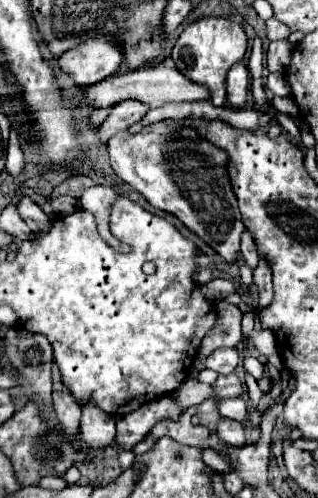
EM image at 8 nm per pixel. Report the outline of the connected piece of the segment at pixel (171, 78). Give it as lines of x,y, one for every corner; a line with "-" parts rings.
156,65
150,69
140,69
140,71
130,71
130,73
116,73
106,77
102,83
96,83
92,87
86,87
82,93
86,97
80,101
80,105
86,105
90,109
106,109
112,105
118,105
120,101
126,99
136,99
148,105
150,109
162,107
164,103
182,103
182,101
210,101
210,91
204,85
192,83
190,79
184,79
176,67
166,67
166,65

